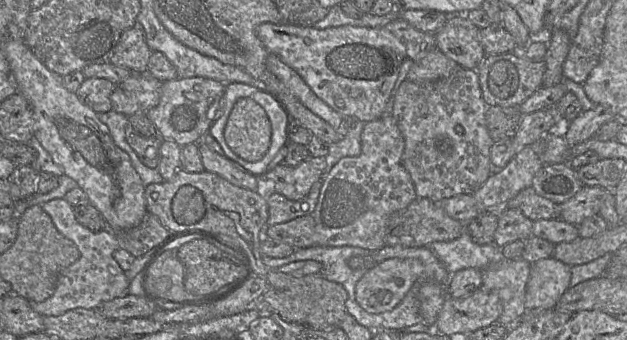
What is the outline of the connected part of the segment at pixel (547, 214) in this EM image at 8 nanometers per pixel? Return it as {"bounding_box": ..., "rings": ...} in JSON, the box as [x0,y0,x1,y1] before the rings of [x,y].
{"bounding_box":[505,186,561,221],"rings":[[[532,186],[520,191],[506,203],[505,207],[521,211],[532,221],[558,219],[561,214],[561,204],[538,195]]]}

